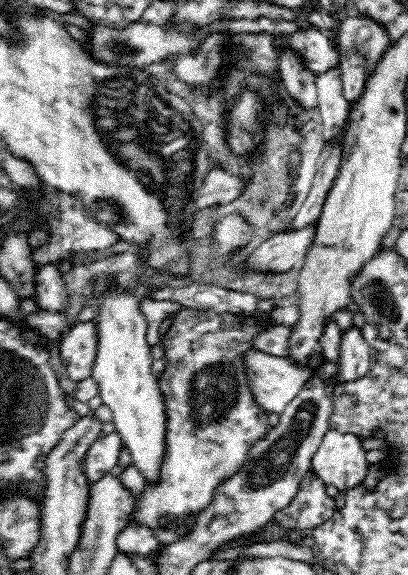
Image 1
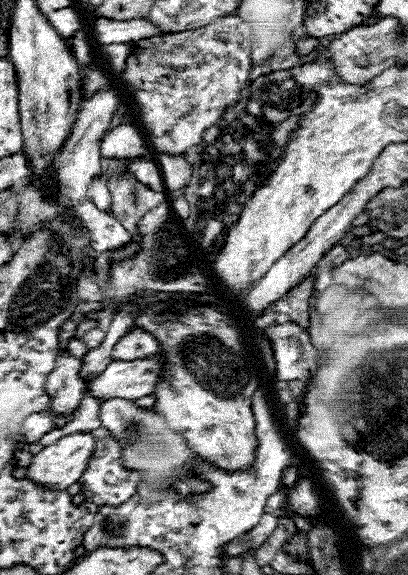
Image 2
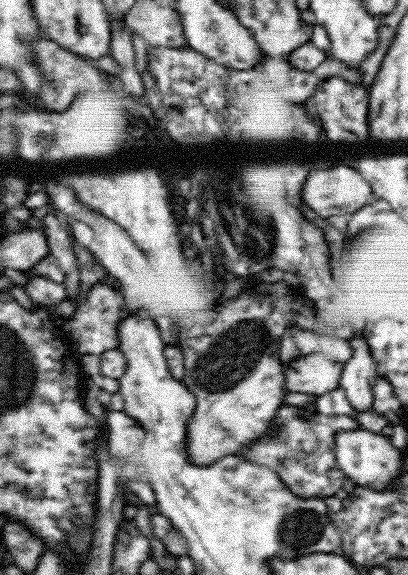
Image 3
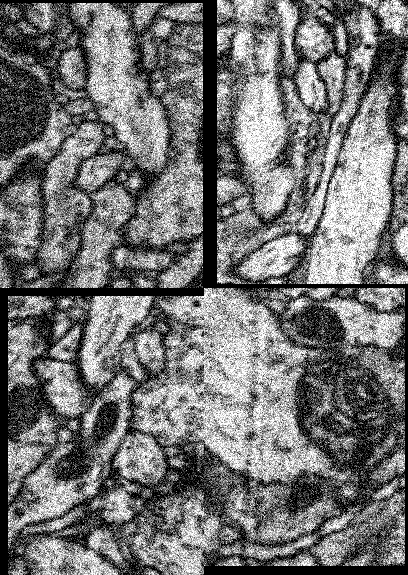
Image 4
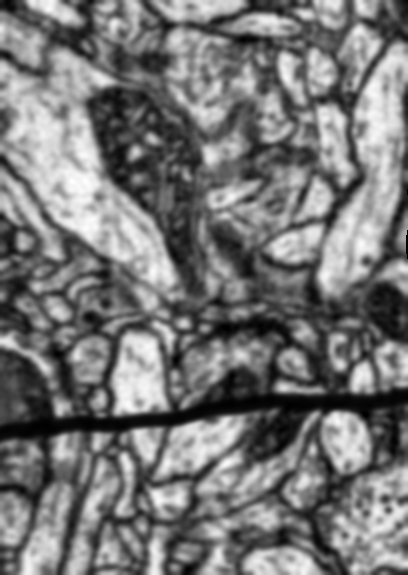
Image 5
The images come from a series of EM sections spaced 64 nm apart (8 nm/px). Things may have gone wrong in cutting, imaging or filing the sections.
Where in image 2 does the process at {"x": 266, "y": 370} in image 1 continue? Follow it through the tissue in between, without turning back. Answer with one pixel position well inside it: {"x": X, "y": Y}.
{"x": 134, "y": 379}

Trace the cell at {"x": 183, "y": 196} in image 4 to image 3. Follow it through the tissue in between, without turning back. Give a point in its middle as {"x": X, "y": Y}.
{"x": 234, "y": 368}

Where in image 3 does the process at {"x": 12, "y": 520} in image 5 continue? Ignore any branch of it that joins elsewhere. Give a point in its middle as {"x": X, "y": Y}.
{"x": 27, "y": 552}

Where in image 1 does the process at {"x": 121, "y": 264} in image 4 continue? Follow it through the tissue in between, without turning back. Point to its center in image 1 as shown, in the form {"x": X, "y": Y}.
{"x": 136, "y": 540}

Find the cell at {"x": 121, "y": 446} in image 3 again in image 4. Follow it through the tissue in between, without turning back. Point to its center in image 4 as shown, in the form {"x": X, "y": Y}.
{"x": 93, "y": 174}

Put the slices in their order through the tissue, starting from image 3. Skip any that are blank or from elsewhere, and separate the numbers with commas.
3, 2, 5, 1, 4

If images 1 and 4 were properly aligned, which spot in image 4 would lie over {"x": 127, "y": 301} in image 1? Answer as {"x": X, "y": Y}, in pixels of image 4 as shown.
{"x": 122, "y": 23}

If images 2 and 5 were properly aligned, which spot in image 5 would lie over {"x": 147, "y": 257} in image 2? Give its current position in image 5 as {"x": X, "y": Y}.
{"x": 264, "y": 267}

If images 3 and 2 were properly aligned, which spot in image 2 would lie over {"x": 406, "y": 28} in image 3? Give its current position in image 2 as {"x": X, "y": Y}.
{"x": 30, "y": 1}

